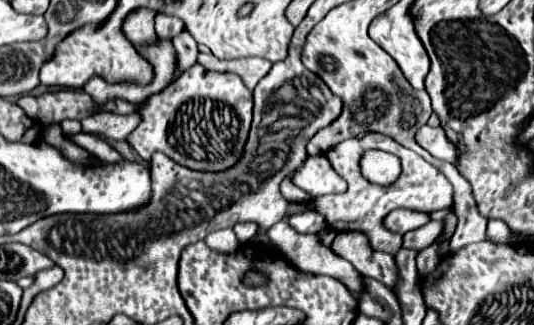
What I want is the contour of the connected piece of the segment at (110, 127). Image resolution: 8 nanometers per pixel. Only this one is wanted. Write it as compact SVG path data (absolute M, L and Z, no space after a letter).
M96 113L96 125L88 125L86 131L96 131L96 133L102 133L110 139L116 139L116 141L124 141L130 131L134 131L134 127L140 123L140 113L126 113L126 115L120 115L120 113Z

